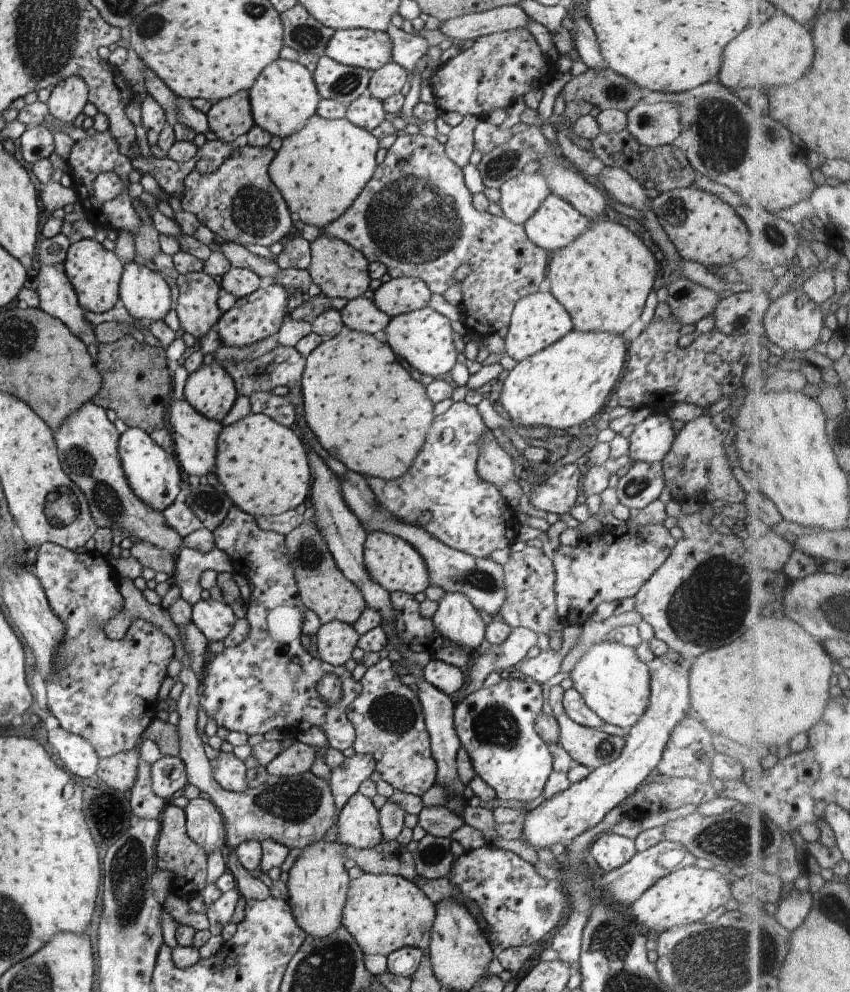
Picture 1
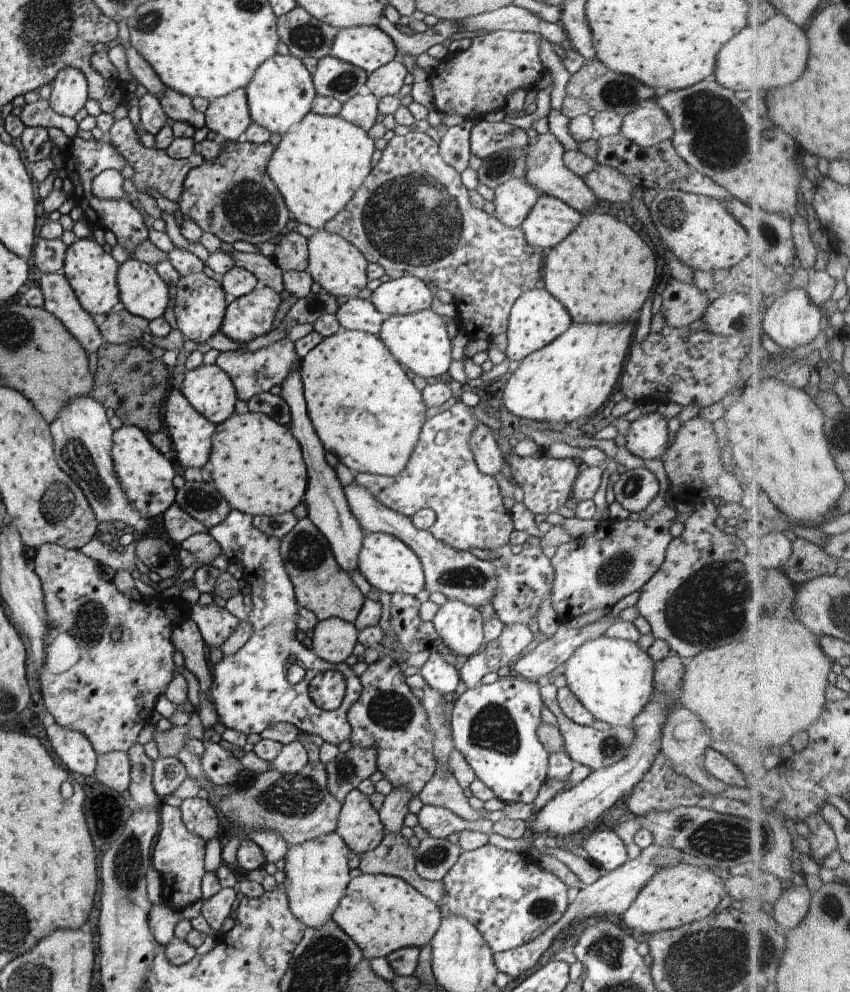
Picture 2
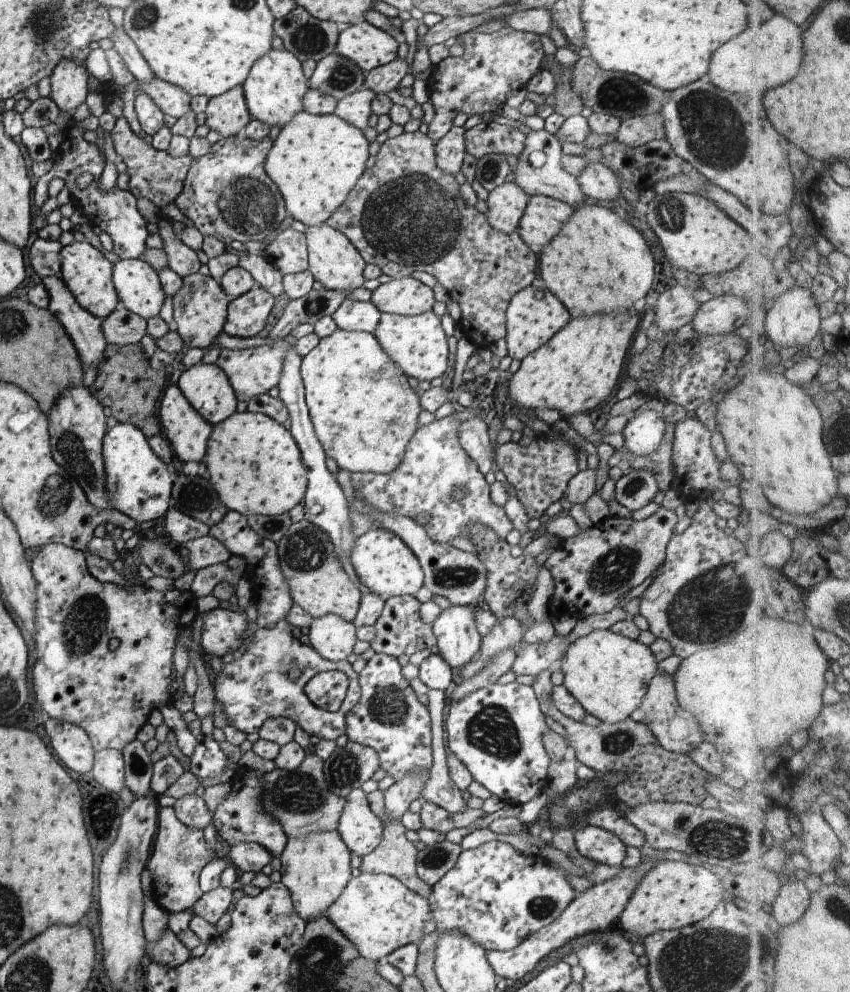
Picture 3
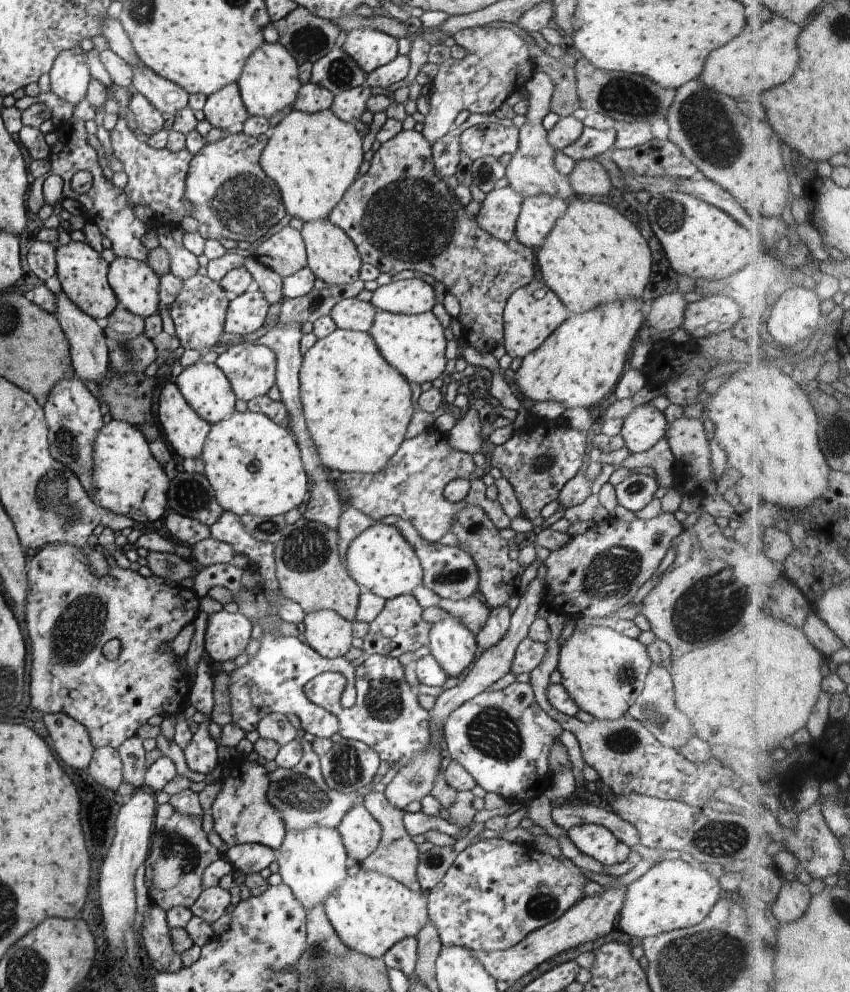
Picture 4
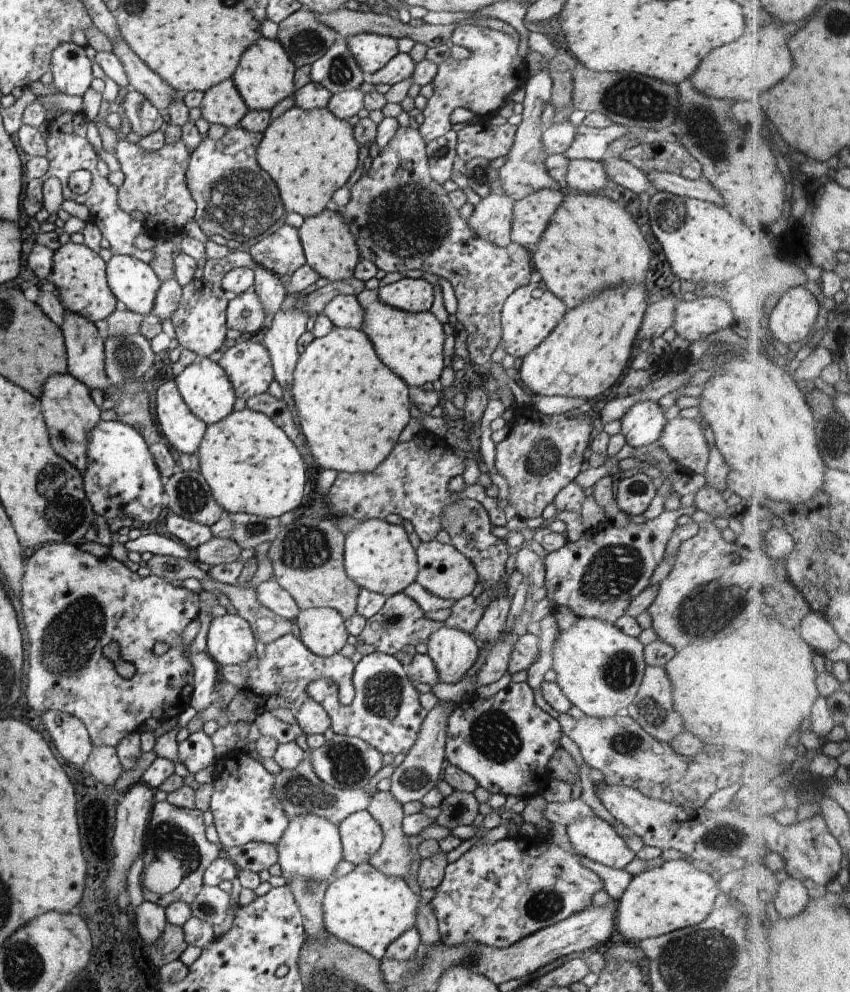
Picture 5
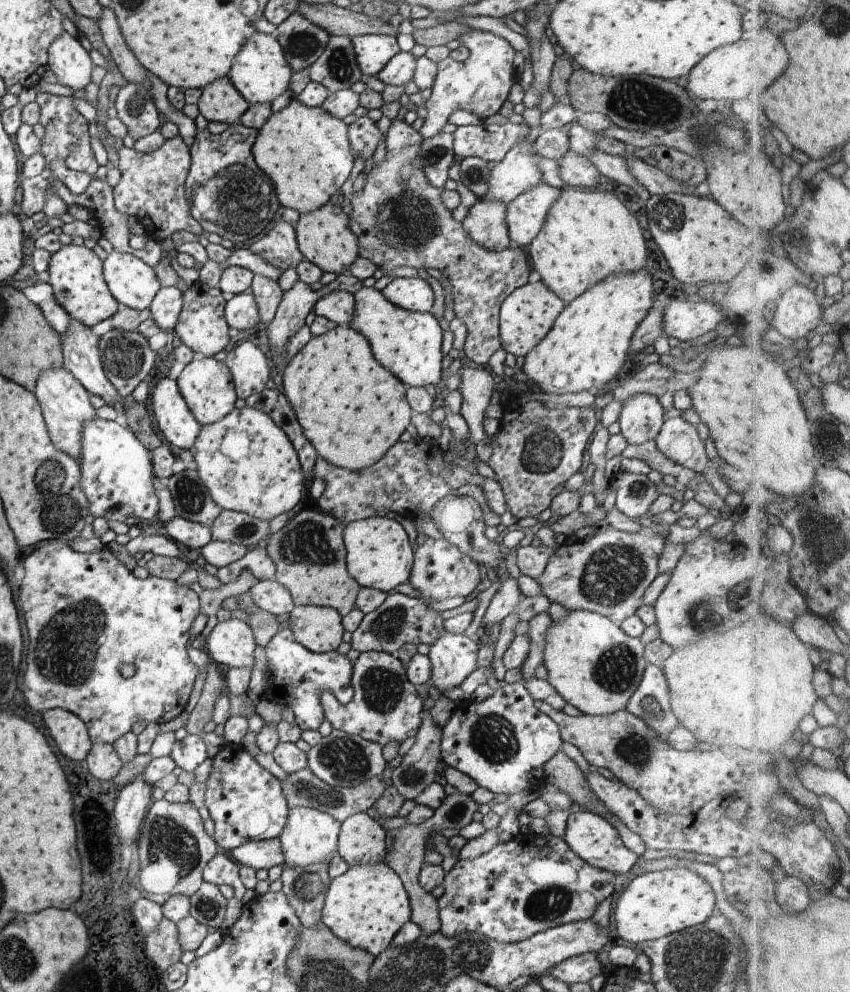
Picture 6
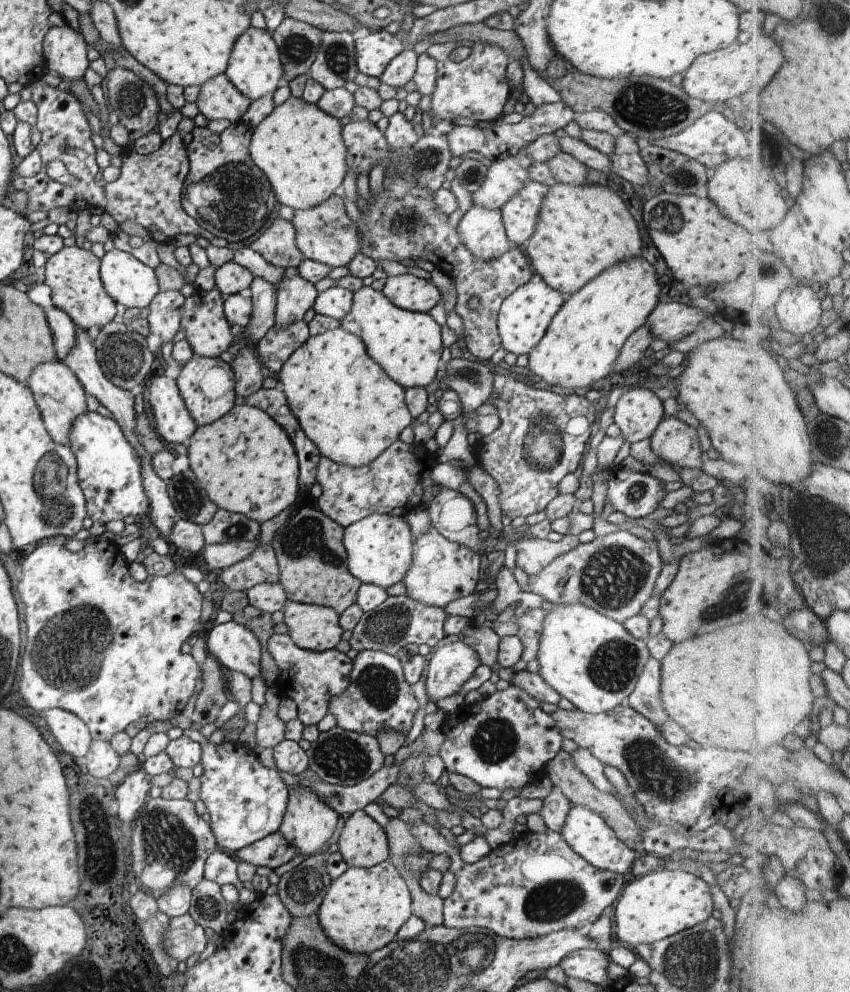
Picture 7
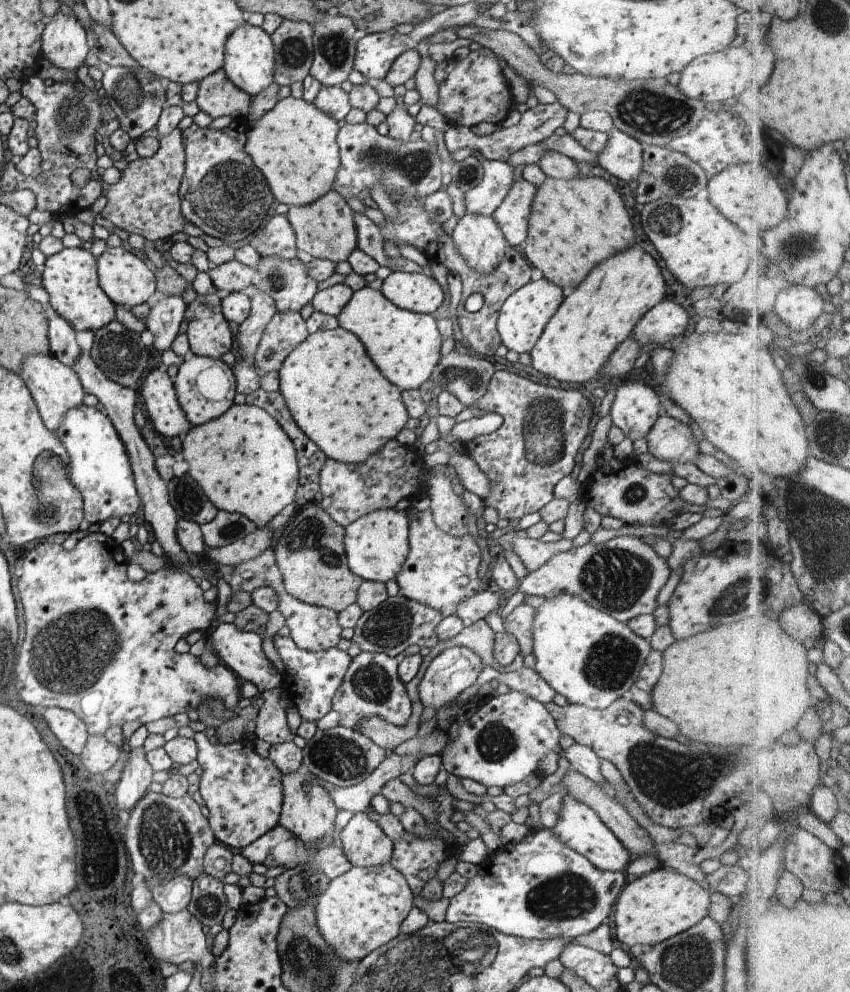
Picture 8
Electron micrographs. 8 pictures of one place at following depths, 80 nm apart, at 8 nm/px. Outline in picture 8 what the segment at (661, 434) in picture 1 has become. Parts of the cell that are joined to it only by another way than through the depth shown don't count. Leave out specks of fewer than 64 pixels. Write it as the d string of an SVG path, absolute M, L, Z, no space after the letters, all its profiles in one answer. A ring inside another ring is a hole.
M630 382L615 388L615 398L609 415L626 437L635 441L644 438L659 417L658 389L640 382Z

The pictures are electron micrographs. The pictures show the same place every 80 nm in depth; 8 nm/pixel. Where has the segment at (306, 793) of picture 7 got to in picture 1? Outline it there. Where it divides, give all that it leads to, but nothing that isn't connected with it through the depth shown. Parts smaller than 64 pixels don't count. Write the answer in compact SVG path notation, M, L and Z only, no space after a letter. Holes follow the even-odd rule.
M320 839L318 842L305 846L289 870L289 878L286 883L289 890L287 901L296 917L296 922L305 930L306 934L313 937L324 938L341 925L343 906L351 881L348 877L348 870L344 866L344 862L347 860L344 848L345 846L338 840L330 842Z

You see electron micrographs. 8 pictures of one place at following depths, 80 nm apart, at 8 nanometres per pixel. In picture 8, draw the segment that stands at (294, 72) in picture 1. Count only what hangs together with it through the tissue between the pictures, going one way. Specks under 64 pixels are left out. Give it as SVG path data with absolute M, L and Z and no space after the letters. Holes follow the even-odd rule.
M248 21L237 26L232 34L228 35L224 43L223 69L228 78L245 93L256 96L264 87L273 82L273 64L275 61L275 50L271 35L264 32L262 27L254 26Z

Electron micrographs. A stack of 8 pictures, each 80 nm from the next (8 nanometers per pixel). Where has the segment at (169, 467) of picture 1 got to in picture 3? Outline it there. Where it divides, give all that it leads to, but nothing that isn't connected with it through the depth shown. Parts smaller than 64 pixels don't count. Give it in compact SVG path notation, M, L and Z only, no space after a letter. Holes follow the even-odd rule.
M117 423L103 438L103 470L107 501L118 515L129 516L136 523L152 522L165 516L170 507L174 480L170 468L156 456L146 435L132 423Z

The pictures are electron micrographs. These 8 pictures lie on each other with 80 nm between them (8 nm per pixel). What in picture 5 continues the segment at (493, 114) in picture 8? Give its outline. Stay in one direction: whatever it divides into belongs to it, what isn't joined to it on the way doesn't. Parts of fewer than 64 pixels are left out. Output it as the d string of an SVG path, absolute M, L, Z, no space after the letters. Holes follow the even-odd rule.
M458 24L451 41L466 47L470 57L456 60L449 56L448 60L437 65L437 73L433 78L433 95L427 100L423 110L424 122L418 128L426 142L444 136L451 130L450 114L456 108L468 108L477 117L496 112L510 100L513 90L524 86L533 70L529 58L521 60L518 56L518 42L503 32Z

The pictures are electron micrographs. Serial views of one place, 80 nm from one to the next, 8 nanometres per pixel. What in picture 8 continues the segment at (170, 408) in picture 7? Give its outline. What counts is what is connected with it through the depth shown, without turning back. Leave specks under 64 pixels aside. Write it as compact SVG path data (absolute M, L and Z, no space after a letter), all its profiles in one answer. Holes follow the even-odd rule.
M166 368L152 369L137 392L144 398L148 422L164 438L186 435L192 428L177 399L173 373Z

